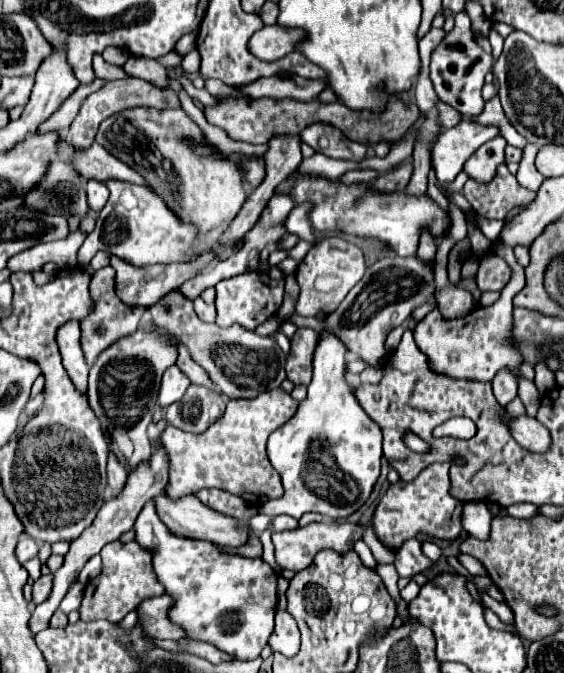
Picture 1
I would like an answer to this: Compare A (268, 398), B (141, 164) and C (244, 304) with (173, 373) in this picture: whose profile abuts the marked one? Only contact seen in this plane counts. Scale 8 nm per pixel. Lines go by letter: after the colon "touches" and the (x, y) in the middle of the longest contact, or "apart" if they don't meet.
A: apart
B: apart
C: apart

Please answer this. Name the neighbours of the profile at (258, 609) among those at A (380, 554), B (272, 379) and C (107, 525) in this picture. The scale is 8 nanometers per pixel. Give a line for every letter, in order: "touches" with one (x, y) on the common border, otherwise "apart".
A: apart
B: apart
C: touches (140, 511)

